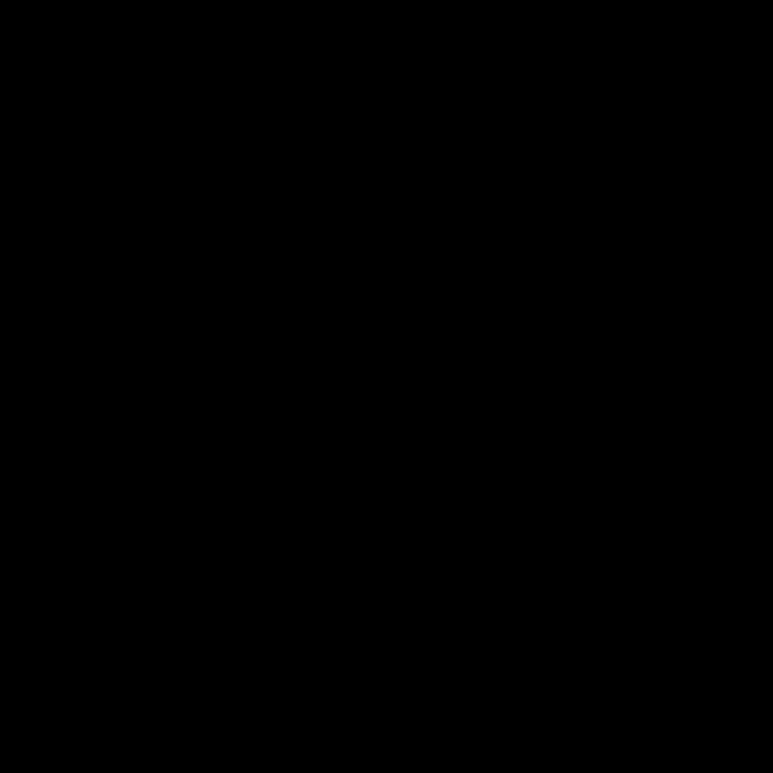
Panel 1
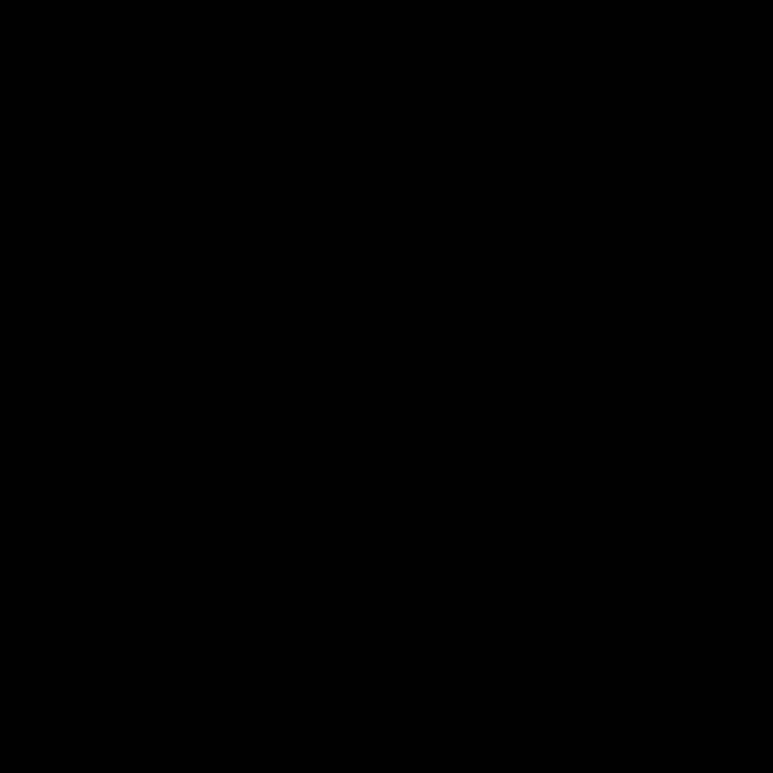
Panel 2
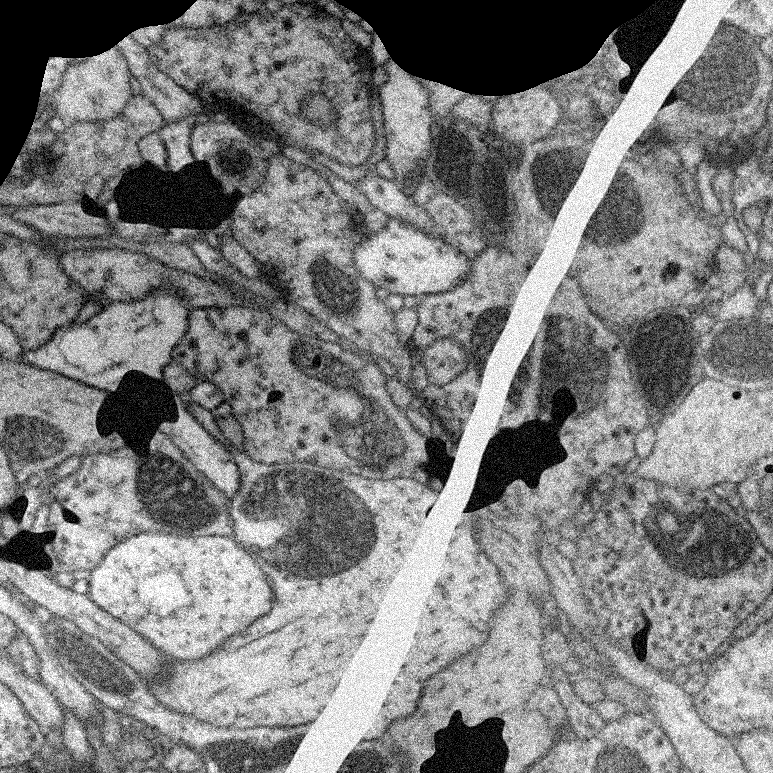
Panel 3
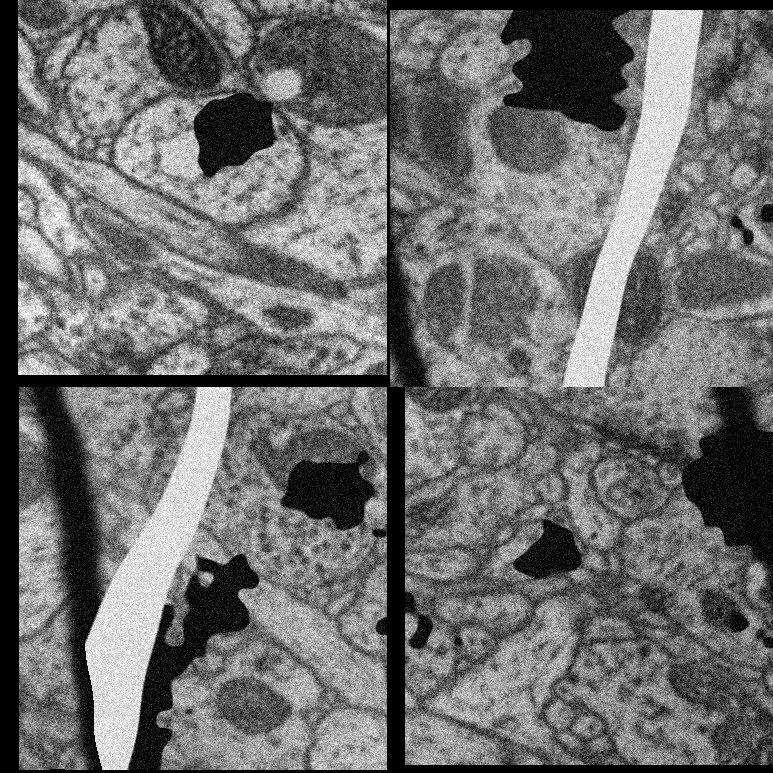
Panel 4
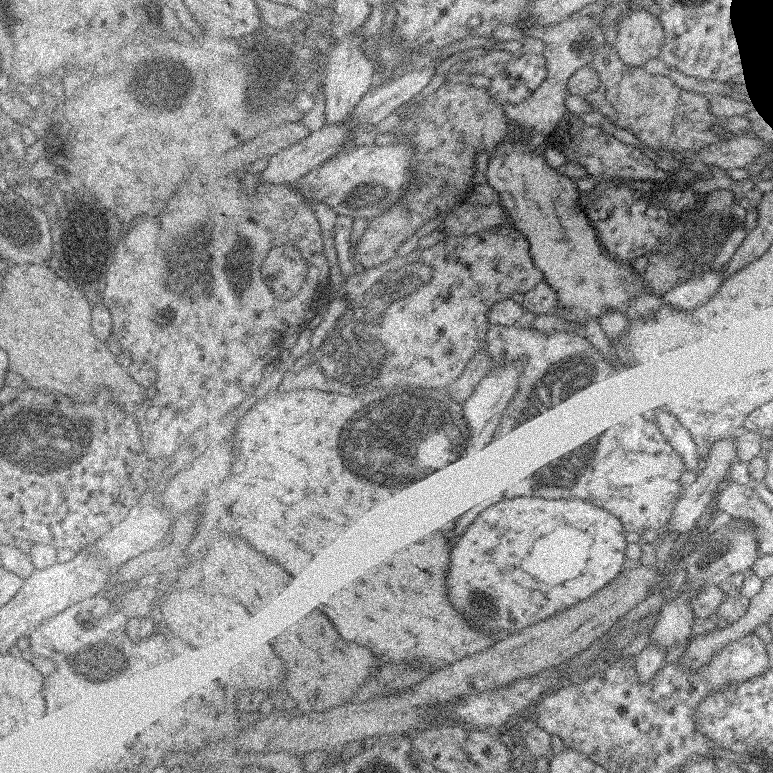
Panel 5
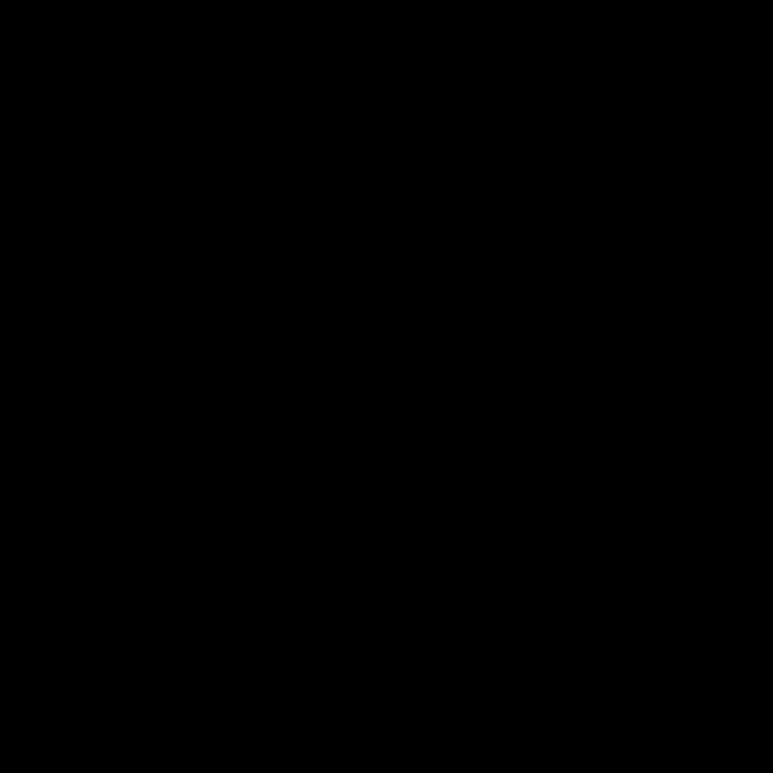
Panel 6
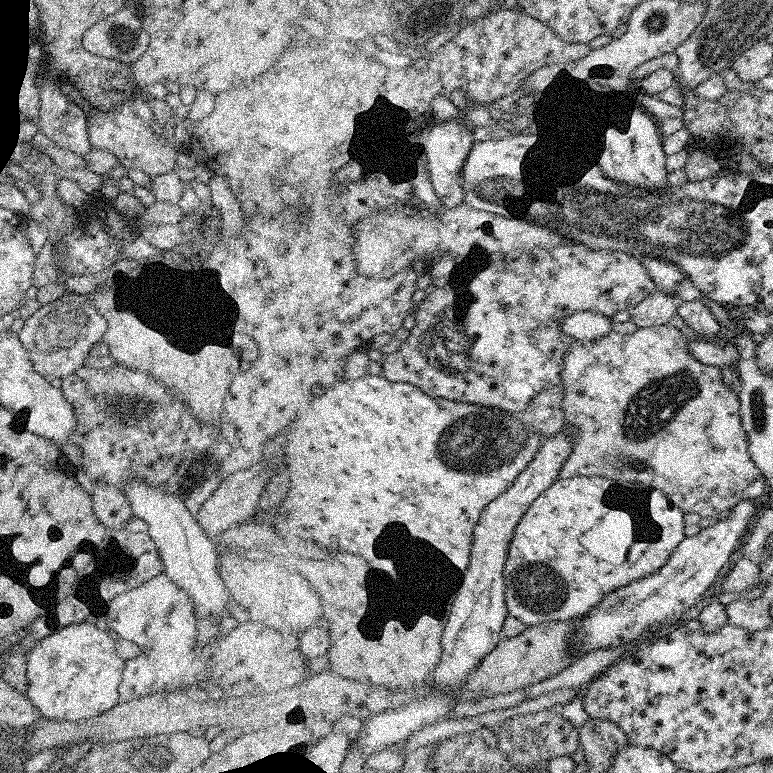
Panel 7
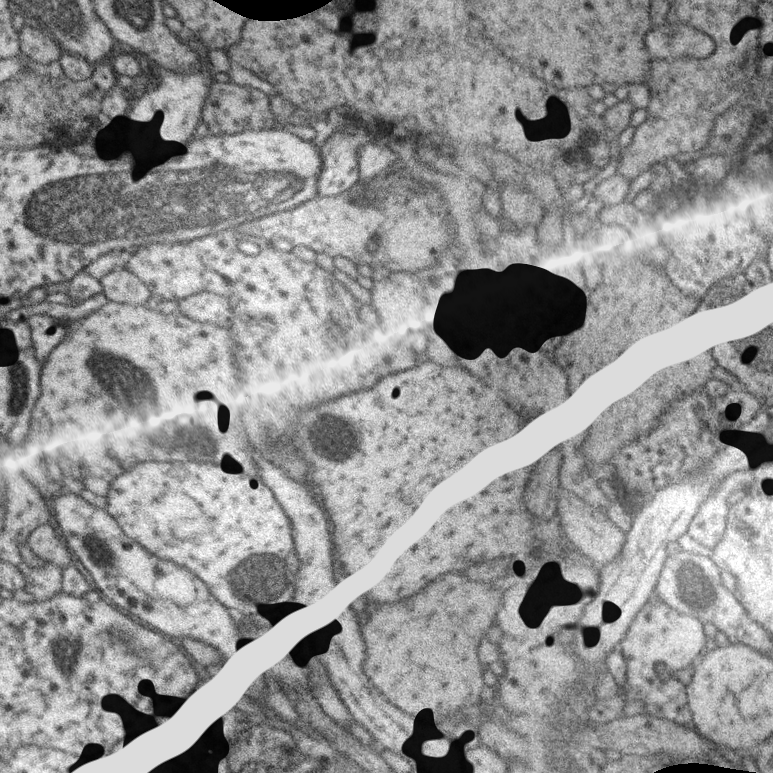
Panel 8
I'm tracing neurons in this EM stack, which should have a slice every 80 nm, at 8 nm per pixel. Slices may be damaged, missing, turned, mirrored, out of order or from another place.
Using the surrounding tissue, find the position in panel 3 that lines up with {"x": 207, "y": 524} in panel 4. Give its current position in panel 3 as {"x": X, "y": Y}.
{"x": 595, "y": 594}

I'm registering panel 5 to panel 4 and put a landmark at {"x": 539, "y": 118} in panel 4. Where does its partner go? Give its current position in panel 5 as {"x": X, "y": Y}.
{"x": 149, "y": 65}

